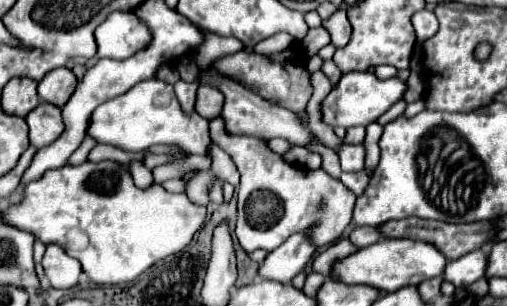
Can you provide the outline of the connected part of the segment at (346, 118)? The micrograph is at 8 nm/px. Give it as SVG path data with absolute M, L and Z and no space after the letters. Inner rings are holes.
M349 72L343 74L341 82L331 90L331 94L323 100L321 110L323 110L323 120L329 126L367 126L371 122L375 122L381 114L385 114L395 102L399 102L403 98L403 94L407 92L407 82L393 76L387 80L379 80L373 72Z

